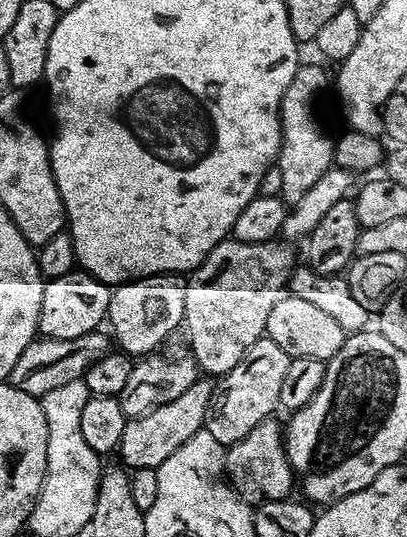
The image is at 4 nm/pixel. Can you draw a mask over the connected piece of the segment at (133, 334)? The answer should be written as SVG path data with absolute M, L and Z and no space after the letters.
M149 274L113 287L106 322L117 349L127 356L149 356L155 353L161 347L158 345L174 329L182 326L185 291L186 278L181 274Z

